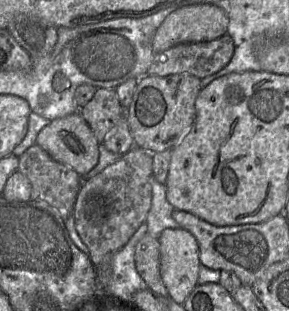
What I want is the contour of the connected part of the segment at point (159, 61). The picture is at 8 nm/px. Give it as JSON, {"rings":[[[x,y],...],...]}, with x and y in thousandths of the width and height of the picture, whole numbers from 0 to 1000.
{"rings":[[[785,109],[727,135],[612,141],[536,174],[509,238],[640,235],[702,254],[785,212],[810,161],[806,125]]]}

